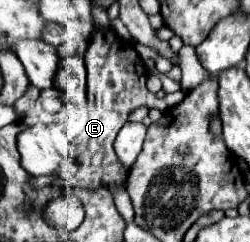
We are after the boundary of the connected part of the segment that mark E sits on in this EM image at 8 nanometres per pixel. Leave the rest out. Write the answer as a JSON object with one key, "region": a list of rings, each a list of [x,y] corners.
{"region":[[[97,28],[93,32],[93,40],[85,54],[85,66],[87,66],[87,104],[84,108],[71,104],[65,93],[55,87],[42,90],[40,93],[44,95],[44,109],[47,109],[47,132],[51,130],[52,134],[52,128],[55,128],[53,130],[54,132],[56,130],[56,144],[60,145],[58,152],[62,156],[55,176],[75,178],[73,186],[85,188],[89,192],[95,192],[97,188],[107,188],[113,194],[115,192],[111,190],[113,186],[127,188],[131,172],[131,168],[121,164],[113,148],[113,142],[123,124],[127,122],[129,114],[139,106],[157,108],[161,111],[169,110],[185,98],[185,93],[180,90],[167,94],[162,99],[153,96],[145,86],[149,72],[145,70],[143,60],[139,58],[135,48],[121,42],[119,36],[109,28]]]}

